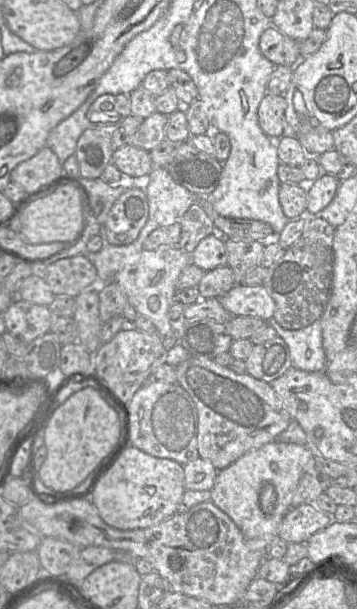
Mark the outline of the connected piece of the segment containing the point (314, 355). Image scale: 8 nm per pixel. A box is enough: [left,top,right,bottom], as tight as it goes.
[267,317,326,372]

